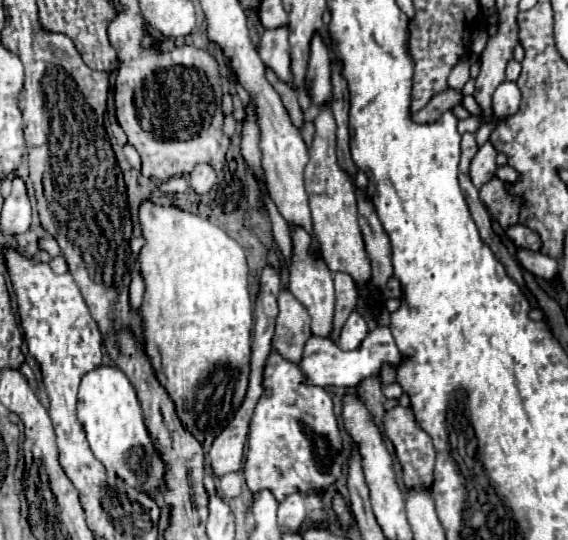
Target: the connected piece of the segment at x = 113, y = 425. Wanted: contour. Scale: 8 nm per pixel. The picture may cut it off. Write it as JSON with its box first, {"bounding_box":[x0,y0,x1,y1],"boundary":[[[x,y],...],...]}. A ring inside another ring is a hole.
{"bounding_box":[78,365,164,497],"boundary":[[[100,365],[82,377],[78,389],[78,421],[86,425],[88,443],[110,473],[122,477],[128,485],[142,489],[150,497],[154,497],[152,489],[160,493],[164,465],[154,449],[152,437],[146,433],[136,391],[118,367]]]}

